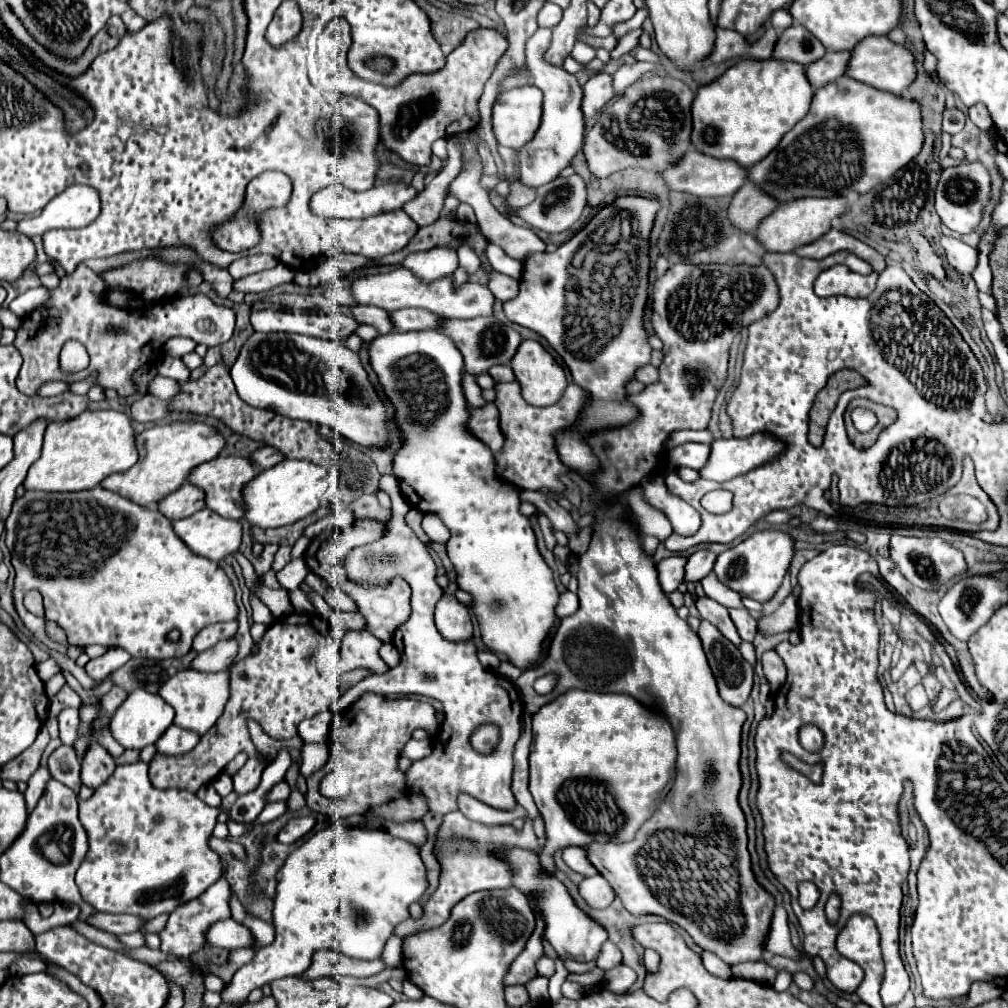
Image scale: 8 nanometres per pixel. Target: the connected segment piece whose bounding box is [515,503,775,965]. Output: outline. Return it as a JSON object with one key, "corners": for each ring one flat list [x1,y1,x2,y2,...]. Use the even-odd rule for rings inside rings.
{"corners":[[617,503,605,515,597,511,591,547,579,557,579,609,561,621,551,641,549,657,533,671,523,671,515,685,529,713,535,713,541,705,549,703,567,689,577,687,603,693,629,693,645,707,667,717,677,743,677,777,661,807,651,819,643,823,633,841,591,843,583,849,587,859,597,867,597,871,601,871,605,879,609,879,615,895,633,915,655,913,667,921,677,923,701,949,715,953,727,965,761,961,765,959,765,939,771,929,775,897,763,885,759,885,753,875,751,857,747,851,747,821,739,807,741,727,745,713,721,699,697,635,683,619,679,619,675,607,669,603,657,581,653,557,641,549,639,533,631,531,631,527,619,519,619,511,623,511,621,503],[549,673,557,675,557,687,549,695,535,693,533,681]]}

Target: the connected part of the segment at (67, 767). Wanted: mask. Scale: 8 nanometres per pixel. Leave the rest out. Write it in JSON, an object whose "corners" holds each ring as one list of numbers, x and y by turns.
{"corners":[[61,745,49,755,49,773,53,779,65,783,73,791,79,791,81,777,79,777,79,759,75,747]]}

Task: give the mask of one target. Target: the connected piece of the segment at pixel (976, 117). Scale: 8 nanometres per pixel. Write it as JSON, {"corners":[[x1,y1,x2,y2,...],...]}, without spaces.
{"corners":[[977,103,977,105,973,105,973,107,969,109,969,119,973,119,975,125,981,127,981,129,989,129,989,127,993,125,987,107,983,107,981,103]]}

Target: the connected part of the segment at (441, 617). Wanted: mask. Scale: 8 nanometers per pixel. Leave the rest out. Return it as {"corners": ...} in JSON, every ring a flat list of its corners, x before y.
{"corners":[[443,595,435,609,435,625,443,639,461,643,473,637,473,623,467,607,451,595]]}

